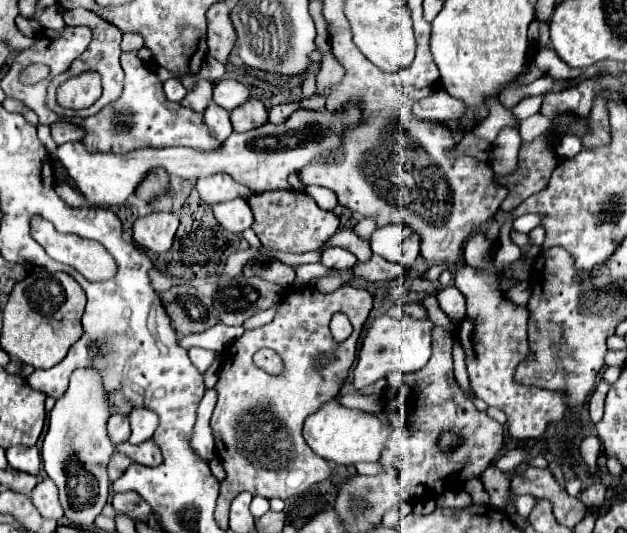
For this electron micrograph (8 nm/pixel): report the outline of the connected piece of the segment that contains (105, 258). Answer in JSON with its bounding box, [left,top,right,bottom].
[31,216,117,282]

